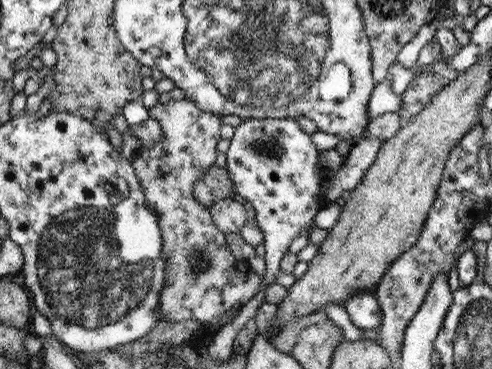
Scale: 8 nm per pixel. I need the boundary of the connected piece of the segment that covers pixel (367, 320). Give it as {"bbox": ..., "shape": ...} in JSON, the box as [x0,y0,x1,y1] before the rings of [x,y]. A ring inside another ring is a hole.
{"bbox":[342,291,382,330],"shape":[[[360,291],[352,295],[348,302],[342,304],[354,326],[378,330],[382,323],[382,310],[374,291]]]}

